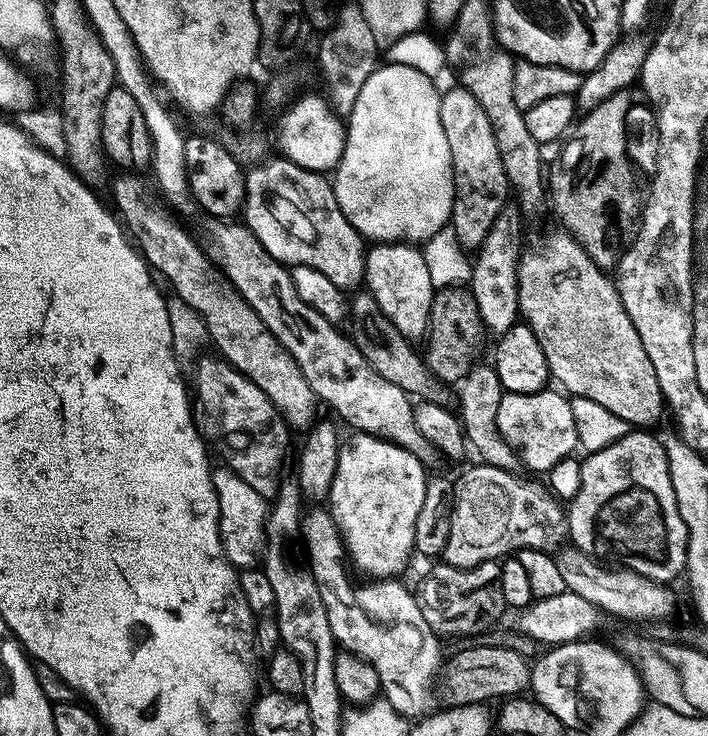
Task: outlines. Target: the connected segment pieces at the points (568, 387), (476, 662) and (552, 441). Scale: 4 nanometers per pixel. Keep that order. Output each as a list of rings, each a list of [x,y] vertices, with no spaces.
[[[559,234],[553,240],[548,240],[544,244],[544,248],[540,248],[537,252],[521,255],[520,266],[516,269],[516,277],[518,278],[518,286],[520,287],[520,316],[526,321],[529,328],[534,330],[534,338],[538,338],[538,346],[542,346],[542,354],[546,354],[546,362],[548,363],[548,371],[553,381],[557,380],[559,387],[565,393],[572,396],[581,396],[582,398],[590,398],[592,402],[598,402],[598,406],[606,406],[606,410],[610,410],[610,414],[618,414],[618,418],[622,418],[629,426],[635,426],[640,430],[648,430],[660,420],[660,415],[665,415],[666,405],[664,395],[658,386],[658,374],[654,374],[654,366],[650,363],[650,358],[646,354],[646,349],[642,347],[642,338],[638,338],[638,330],[634,330],[634,322],[630,322],[630,314],[626,314],[626,310],[620,301],[620,295],[616,289],[615,283],[610,279],[607,271],[601,270],[597,264],[591,260],[586,254],[586,250],[578,241],[572,239],[567,234]]]
[[[480,644],[477,648],[464,648],[445,659],[438,676],[438,686],[444,695],[444,704],[481,704],[494,696],[516,698],[529,687],[530,664],[512,648],[495,648],[492,644]]]
[[[555,391],[505,392],[502,402],[498,402],[498,430],[526,468],[547,470],[577,451],[578,434],[574,430],[572,401],[563,391]]]

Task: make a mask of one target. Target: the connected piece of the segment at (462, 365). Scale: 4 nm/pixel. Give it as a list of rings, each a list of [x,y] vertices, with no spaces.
[[[444,288],[432,297],[432,313],[430,314],[430,327],[426,337],[428,352],[426,359],[428,369],[433,374],[452,386],[464,379],[473,368],[477,367],[480,351],[484,348],[486,329],[484,320],[476,305],[476,299],[471,291],[464,288]]]

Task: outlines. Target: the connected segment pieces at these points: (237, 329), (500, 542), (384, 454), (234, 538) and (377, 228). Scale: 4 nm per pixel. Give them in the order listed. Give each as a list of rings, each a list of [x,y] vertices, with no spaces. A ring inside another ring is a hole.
[[[120,174],[117,180],[115,177],[110,184],[110,193],[112,192],[112,200],[117,208],[115,211],[123,227],[130,233],[149,269],[156,274],[161,272],[168,279],[169,286],[176,291],[173,292],[175,299],[197,312],[204,322],[207,339],[211,343],[213,340],[220,351],[217,353],[246,379],[252,380],[254,386],[258,386],[258,390],[266,394],[266,398],[270,398],[270,402],[283,416],[285,424],[293,429],[311,429],[317,419],[318,401],[298,362],[294,362],[282,342],[278,342],[278,338],[270,334],[262,318],[258,318],[258,314],[236,293],[236,287],[213,264],[207,251],[198,243],[197,237],[192,237],[178,221],[171,220],[166,213],[159,212],[144,197],[143,186],[132,176],[135,175]]]
[[[477,465],[453,483],[450,535],[440,555],[443,563],[468,569],[517,550],[545,549],[546,530],[554,529],[562,518],[559,501],[545,487],[521,483],[517,475],[497,467]]]
[[[356,432],[352,434],[349,440],[345,439],[340,446],[340,453],[338,454],[338,470],[334,474],[334,482],[332,489],[327,498],[327,503],[330,505],[330,511],[334,522],[340,531],[340,537],[344,539],[344,546],[347,555],[356,563],[356,568],[360,572],[365,572],[366,575],[372,576],[370,578],[396,578],[400,575],[399,572],[403,570],[408,564],[408,559],[414,556],[414,549],[416,543],[414,542],[414,522],[418,522],[418,510],[422,510],[422,498],[426,498],[426,486],[428,485],[429,477],[426,475],[426,469],[420,463],[420,459],[414,454],[410,454],[402,446],[391,444],[388,440],[379,440],[376,436],[368,436],[364,432]]]
[[[227,466],[213,467],[212,481],[218,494],[220,541],[224,547],[225,558],[238,570],[257,567],[267,546],[269,501],[262,494],[258,494],[254,486],[242,482],[242,478],[238,478],[238,474],[234,474]]]
[[[385,63],[379,65],[372,72],[370,78],[362,86],[362,90],[359,91],[351,112],[347,113],[344,153],[340,159],[340,164],[334,170],[336,180],[333,179],[331,185],[342,214],[346,214],[348,221],[356,227],[356,232],[367,241],[375,243],[399,243],[404,241],[405,243],[418,244],[429,240],[434,234],[447,227],[447,224],[451,221],[456,186],[453,182],[453,162],[450,154],[450,144],[441,124],[441,93],[440,90],[437,90],[436,84],[433,79],[428,78],[422,72],[418,72],[415,68]]]

